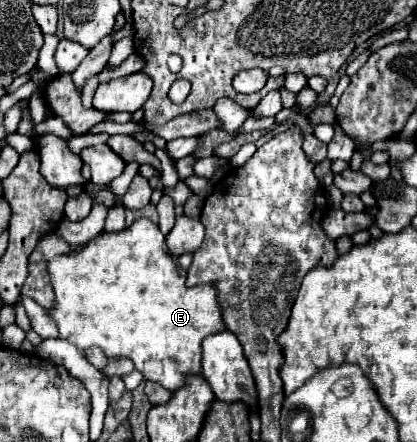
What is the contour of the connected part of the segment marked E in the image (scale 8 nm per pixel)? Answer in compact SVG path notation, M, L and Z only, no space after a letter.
M148 218L136 220L124 232L102 232L70 256L56 256L48 264L48 272L56 294L52 318L58 324L60 338L72 342L78 350L96 344L108 358L130 358L146 380L158 382L166 390L178 390L186 376L200 374L202 340L226 330L214 284L188 288L186 272L180 272L166 248L162 232Z

